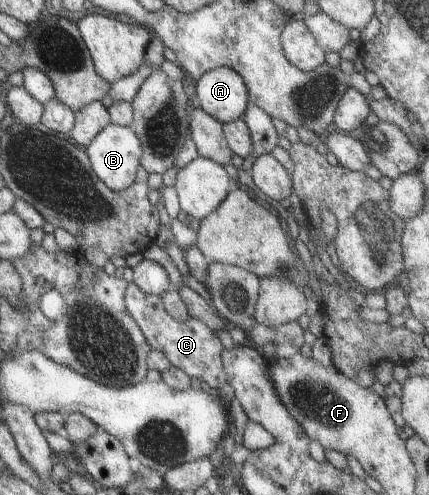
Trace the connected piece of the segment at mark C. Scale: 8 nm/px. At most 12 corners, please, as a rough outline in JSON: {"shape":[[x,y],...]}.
{"shape":[[128,283],[123,307],[152,349],[214,391],[226,383],[218,337],[174,320]]}

